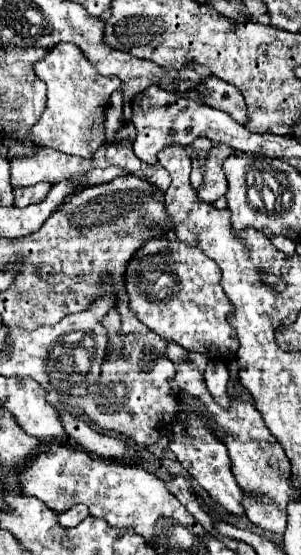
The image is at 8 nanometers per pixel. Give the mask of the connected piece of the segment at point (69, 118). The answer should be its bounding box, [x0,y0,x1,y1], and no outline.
[30,43,120,159]

